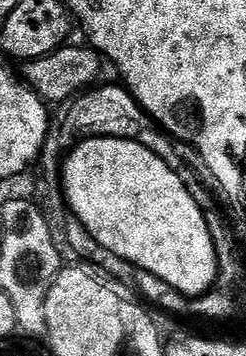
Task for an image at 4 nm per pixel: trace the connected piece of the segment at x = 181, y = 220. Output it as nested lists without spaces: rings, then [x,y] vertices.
[[[97,135],[94,139],[81,140],[66,155],[69,156],[61,175],[59,171],[63,198],[72,218],[78,219],[103,249],[115,257],[123,257],[123,261],[132,263],[134,268],[161,278],[171,290],[177,290],[184,297],[196,297],[214,290],[219,266],[213,235],[205,220],[206,212],[201,211],[196,197],[174,168],[133,137]]]

